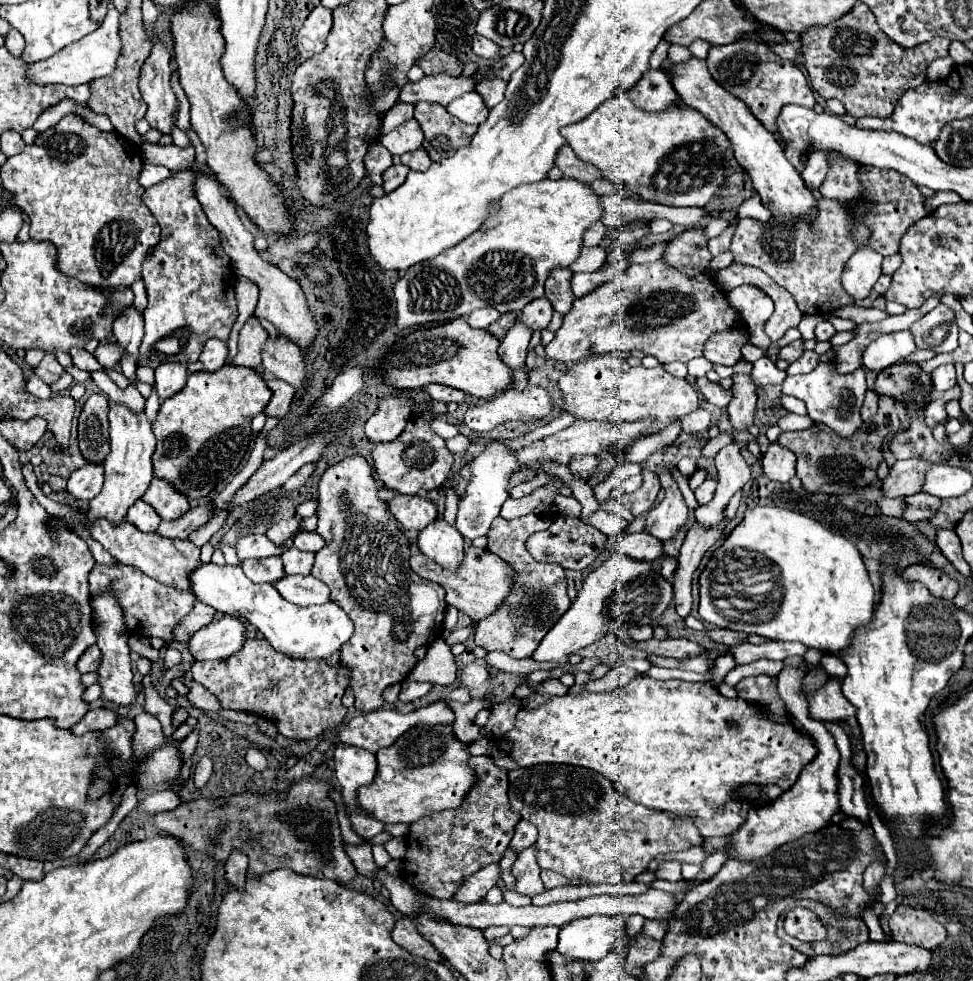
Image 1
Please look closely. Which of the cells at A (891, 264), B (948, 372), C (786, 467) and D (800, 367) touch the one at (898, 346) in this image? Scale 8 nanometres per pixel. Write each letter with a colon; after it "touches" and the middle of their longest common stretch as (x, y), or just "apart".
A: apart
B: apart
C: apart
D: apart

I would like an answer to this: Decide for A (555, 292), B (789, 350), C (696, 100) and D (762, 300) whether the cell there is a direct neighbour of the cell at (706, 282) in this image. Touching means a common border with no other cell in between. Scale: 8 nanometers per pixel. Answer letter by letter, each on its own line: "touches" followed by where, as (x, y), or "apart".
A: touches (571, 307)
B: apart
C: apart
D: touches (737, 309)

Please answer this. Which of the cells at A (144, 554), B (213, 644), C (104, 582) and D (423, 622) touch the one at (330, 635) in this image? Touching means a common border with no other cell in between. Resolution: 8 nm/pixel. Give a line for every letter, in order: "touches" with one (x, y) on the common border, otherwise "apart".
A: touches (191, 571)
B: touches (238, 618)
C: touches (194, 593)
D: touches (349, 619)

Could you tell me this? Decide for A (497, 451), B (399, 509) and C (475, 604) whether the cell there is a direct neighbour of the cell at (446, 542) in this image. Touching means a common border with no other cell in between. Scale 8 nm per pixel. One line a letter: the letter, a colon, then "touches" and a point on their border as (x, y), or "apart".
A: touches (459, 532)
B: touches (427, 526)
C: touches (438, 563)

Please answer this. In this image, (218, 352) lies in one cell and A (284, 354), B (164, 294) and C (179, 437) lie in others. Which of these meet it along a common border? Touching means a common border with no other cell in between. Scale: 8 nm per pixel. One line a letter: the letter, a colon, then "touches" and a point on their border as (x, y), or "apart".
A: apart
B: touches (206, 341)
C: touches (216, 369)

